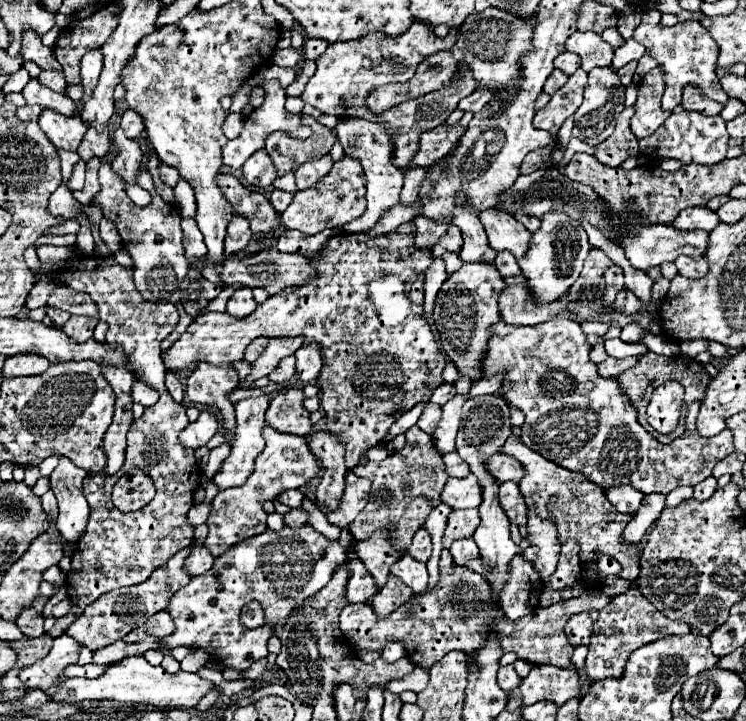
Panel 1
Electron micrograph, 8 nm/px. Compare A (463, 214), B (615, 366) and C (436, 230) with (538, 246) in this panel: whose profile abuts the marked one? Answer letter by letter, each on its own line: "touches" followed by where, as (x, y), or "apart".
A: apart
B: apart
C: apart

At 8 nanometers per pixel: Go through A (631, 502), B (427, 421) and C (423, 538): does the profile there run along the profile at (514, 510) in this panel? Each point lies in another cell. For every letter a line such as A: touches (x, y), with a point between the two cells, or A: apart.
A: apart
B: apart
C: apart

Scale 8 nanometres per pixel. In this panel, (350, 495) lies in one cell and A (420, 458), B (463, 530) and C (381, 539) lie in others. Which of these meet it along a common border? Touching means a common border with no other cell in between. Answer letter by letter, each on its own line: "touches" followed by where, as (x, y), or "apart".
A: touches (368, 494)
B: apart
C: apart

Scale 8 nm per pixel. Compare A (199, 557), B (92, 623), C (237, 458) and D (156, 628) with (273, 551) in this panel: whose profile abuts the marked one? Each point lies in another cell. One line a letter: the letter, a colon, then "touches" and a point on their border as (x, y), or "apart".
A: touches (206, 570)
B: touches (177, 591)
C: apart
D: touches (174, 625)

